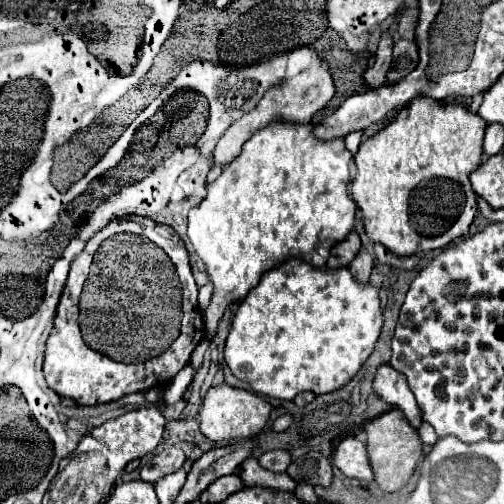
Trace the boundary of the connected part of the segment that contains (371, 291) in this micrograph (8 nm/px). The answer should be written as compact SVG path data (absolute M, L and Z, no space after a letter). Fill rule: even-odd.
M291 258L265 272L261 282L239 304L225 342L225 362L257 394L279 400L293 400L299 392L321 396L343 388L361 370L375 348L381 326L383 314L375 286L359 284L349 268L323 270L313 268L305 260Z

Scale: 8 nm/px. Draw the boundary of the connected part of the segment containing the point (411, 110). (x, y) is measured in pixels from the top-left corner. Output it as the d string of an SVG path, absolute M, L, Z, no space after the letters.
M419 96L411 100L383 130L361 142L359 152L355 154L357 174L351 184L351 194L367 220L367 236L373 242L381 242L397 256L445 248L455 238L465 236L477 214L477 194L471 188L469 174L481 164L485 128L487 124L461 104L443 104Z

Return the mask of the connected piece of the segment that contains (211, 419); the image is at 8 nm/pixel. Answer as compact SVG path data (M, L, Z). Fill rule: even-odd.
M221 382L217 386L211 386L203 398L203 404L199 410L199 430L211 442L231 442L241 438L253 438L265 428L269 420L269 412L271 412L271 406L261 396Z

